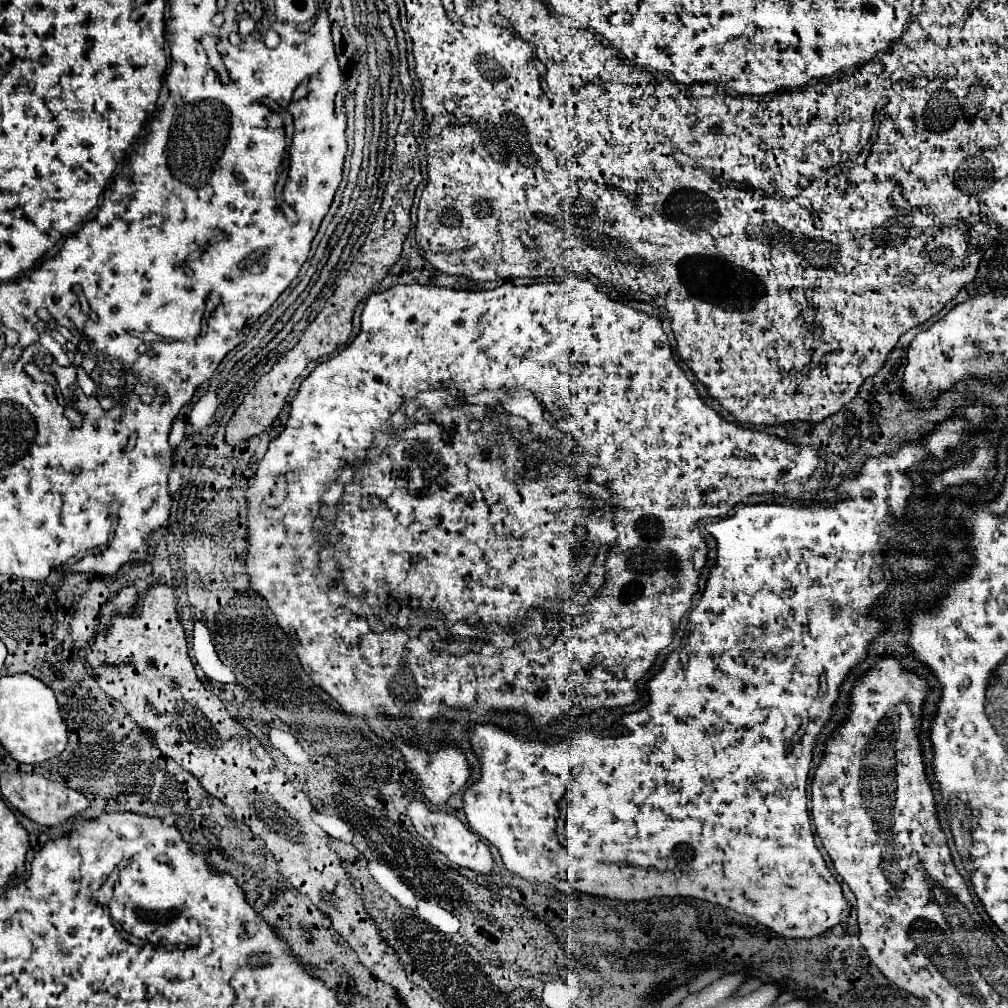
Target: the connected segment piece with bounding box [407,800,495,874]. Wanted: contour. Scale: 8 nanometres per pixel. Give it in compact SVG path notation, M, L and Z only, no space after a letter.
M415 800L407 806L407 814L409 814L411 824L417 830L417 834L421 834L435 850L443 852L455 866L469 868L469 870L475 870L479 874L491 874L493 872L495 864L491 858L489 846L477 834L473 834L457 816L447 814L447 812L431 812L427 808L427 804L423 804L419 800Z

